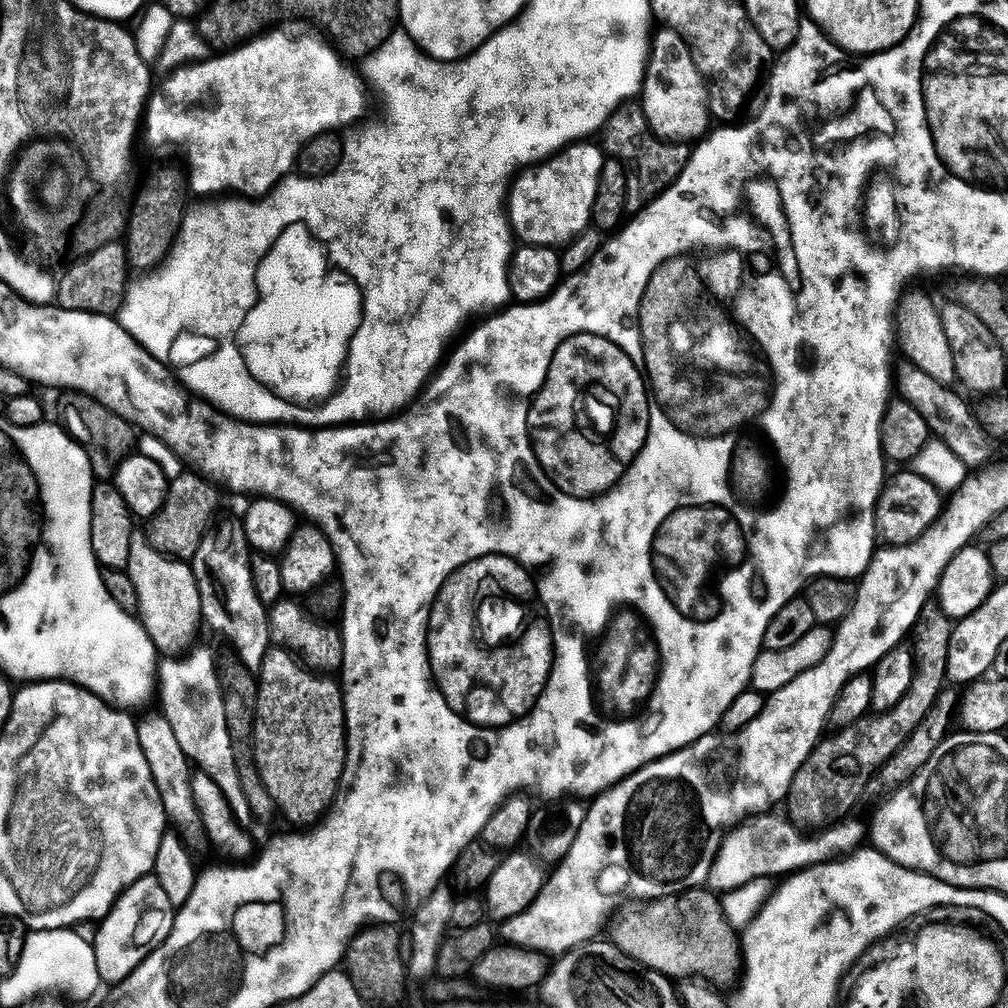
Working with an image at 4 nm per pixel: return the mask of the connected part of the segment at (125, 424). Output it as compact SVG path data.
M65 391L61 396L64 396L60 400L60 408L64 411L63 427L68 435L86 450L93 477L100 482L111 481L120 465L133 455L135 448L132 447L136 444L137 429L125 417L103 408L99 402L86 394Z

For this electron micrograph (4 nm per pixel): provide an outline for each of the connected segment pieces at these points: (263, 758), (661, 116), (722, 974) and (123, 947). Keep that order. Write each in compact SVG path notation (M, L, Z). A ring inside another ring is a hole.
M278 647L268 649L266 658L262 662L258 673L258 698L256 699L256 735L254 737L254 763L270 798L276 804L279 815L285 816L292 824L297 824L297 829L308 830L313 826L319 825L321 820L328 815L328 811L337 798L337 793L341 790L341 780L346 775L346 766L348 762L348 744L345 736L344 725L344 692L341 685L334 679L324 674L317 674L308 671L295 656L292 656L286 650Z
M665 27L652 38L648 69L644 75L642 107L652 131L669 142L699 142L709 135L710 88L690 54L690 46L674 31Z
M707 887L692 888L688 892L681 892L678 896L664 896L661 900L647 901L637 908L640 908L637 912L625 911L615 921L616 929L613 930L612 936L610 935L610 940L618 946L618 950L622 950L642 966L660 972L673 982L695 978L704 980L706 984L717 989L725 990L724 988L730 987L732 983L735 985L741 979L744 966L742 940L737 929L728 921L721 897L715 891Z
M155 875L143 876L141 880L130 885L116 899L116 905L112 907L110 914L99 921L97 928L100 929L97 930L96 936L94 935L94 947L101 981L108 986L121 984L155 948L159 948L166 942L175 921L174 905L170 902L170 898L166 898L166 890L162 890L162 882L158 882Z

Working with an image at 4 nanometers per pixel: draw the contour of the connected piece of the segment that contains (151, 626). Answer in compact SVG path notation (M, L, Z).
M138 530L132 535L126 571L138 594L138 620L144 626L151 647L164 658L183 657L197 643L196 631L200 624L202 628L204 620L202 598L191 563L163 556L148 541L147 535Z

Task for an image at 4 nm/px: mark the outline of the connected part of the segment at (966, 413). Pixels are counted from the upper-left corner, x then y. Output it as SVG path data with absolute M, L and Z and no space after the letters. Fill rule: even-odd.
M900 362L894 368L894 388L899 399L914 406L914 410L918 410L922 418L926 418L929 433L939 443L950 446L950 450L954 450L954 454L958 454L960 461L968 465L969 469L976 470L989 463L987 460L990 437L977 420L973 405L971 403L968 405L955 392L957 390L955 387L934 382L934 378L930 378L930 374L925 374L923 370L918 370L918 366Z

